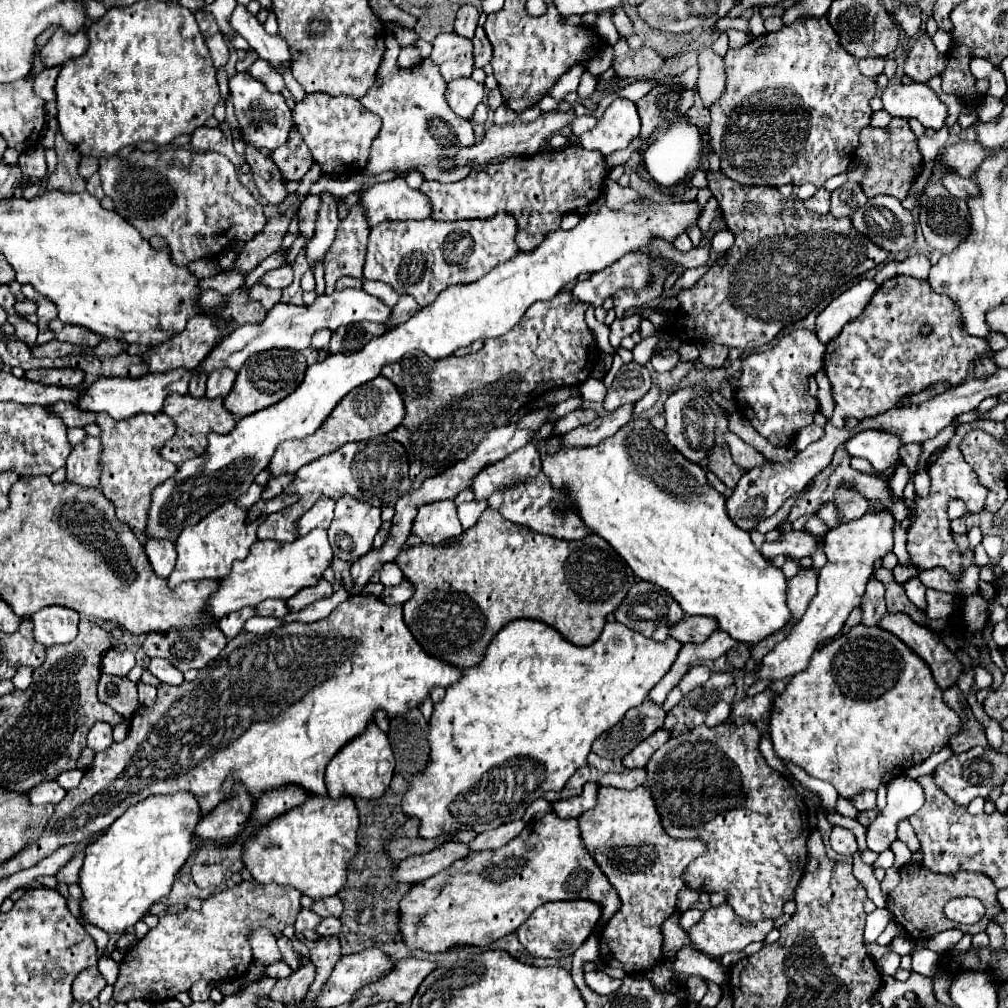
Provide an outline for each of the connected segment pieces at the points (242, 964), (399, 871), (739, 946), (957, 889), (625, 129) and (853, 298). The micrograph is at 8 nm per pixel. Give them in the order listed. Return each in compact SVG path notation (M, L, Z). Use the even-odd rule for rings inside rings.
M241 881L205 899L199 911L187 907L183 913L161 917L159 925L125 953L119 977L113 985L113 999L147 999L149 1003L161 1003L181 991L189 991L199 979L211 983L239 979L253 963L249 933L257 927L265 927L277 935L285 927L295 925L301 911L301 897L299 891L281 885Z
M447 841L443 847L429 851L427 855L415 855L407 857L401 861L393 873L397 881L407 881L407 883L421 883L439 871L447 869L451 863L465 859L469 855L469 845L467 843L457 843L457 841Z
M723 903L719 907L707 909L703 913L703 919L697 925L693 925L687 933L699 951L713 957L723 957L729 951L743 951L753 941L763 941L771 929L773 929L773 921L757 921L757 923L745 921L731 909L731 905Z
M905 865L901 869L901 883L897 885L897 889L889 895L887 899L887 909L895 915L895 921L907 931L907 935L917 941L917 943L923 943L927 941L929 937L945 931L945 929L953 929L957 927L964 934L975 935L980 932L985 932L988 922L1001 913L1001 905L997 901L997 889L993 885L993 881L983 875L983 873L969 873L969 871L959 871L957 875L935 875L931 873L929 869L925 869L923 865ZM963 895L973 895L977 899L983 901L985 905L986 914L976 924L973 925L955 925L953 921L949 921L945 915L943 915L943 907L947 901L955 899L955 897L963 897Z
M617 97L597 121L595 129L579 137L579 145L599 149L603 155L611 155L619 149L627 149L637 135L639 115L635 103L625 97Z
M863 279L855 287L847 289L843 295L839 295L835 301L831 301L819 315L817 315L817 329L819 341L829 343L835 335L841 333L843 325L853 321L861 315L863 307L869 303L873 293L877 291L877 283Z

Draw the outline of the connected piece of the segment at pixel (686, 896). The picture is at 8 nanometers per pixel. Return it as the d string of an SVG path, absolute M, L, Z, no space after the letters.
M684 887L677 896L677 909L680 912L684 912L691 908L692 905L699 899L699 893Z

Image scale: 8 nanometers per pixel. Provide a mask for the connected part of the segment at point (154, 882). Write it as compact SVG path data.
M189 791L151 795L131 805L107 829L103 839L85 849L85 865L79 879L85 897L81 903L85 921L107 933L123 933L141 921L149 907L171 891L187 859L201 847L199 837L195 837L199 819L199 803Z

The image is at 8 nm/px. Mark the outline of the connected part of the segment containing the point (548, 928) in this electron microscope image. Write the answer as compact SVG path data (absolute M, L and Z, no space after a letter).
M589 899L575 901L555 901L541 905L517 931L521 945L535 957L567 957L573 955L583 941L593 933L597 921L601 919L601 905Z

